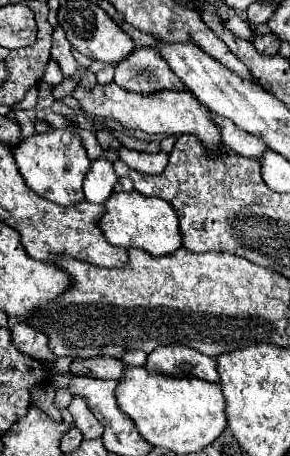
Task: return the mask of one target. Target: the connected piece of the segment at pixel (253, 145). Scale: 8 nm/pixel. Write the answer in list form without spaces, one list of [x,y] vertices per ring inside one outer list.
[[[212,114],[212,116],[214,116],[214,122],[218,124],[218,128],[222,132],[222,142],[224,142],[226,148],[230,148],[232,152],[236,152],[240,156],[246,156],[246,158],[254,158],[254,160],[262,158],[266,146],[260,138],[240,130],[228,118],[222,118],[218,114]]]

